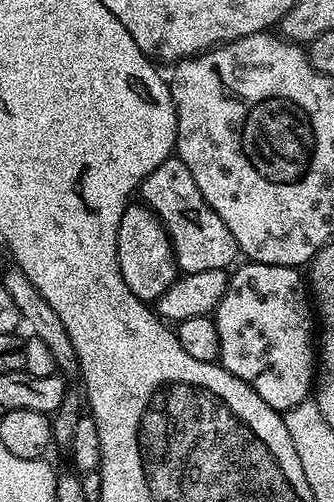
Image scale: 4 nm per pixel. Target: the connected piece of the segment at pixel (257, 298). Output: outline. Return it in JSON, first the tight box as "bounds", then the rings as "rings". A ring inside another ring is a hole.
{"bounds":[214,264,318,414],"rings":[[[242,264],[229,275],[228,289],[214,313],[220,343],[218,363],[234,378],[242,378],[266,406],[283,414],[309,399],[314,388],[318,367],[314,301],[305,277],[300,277],[299,267]]]}

